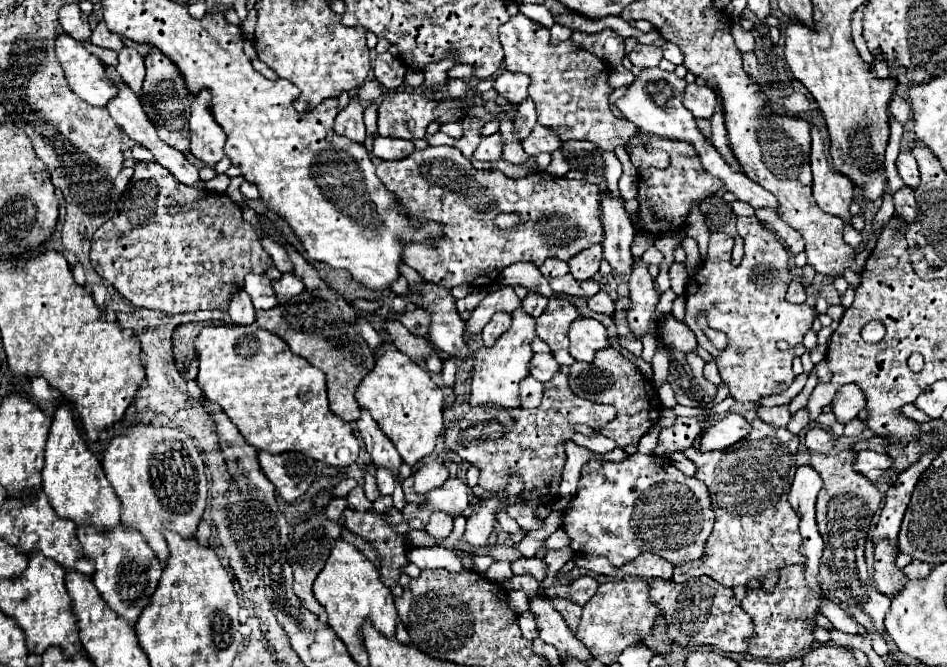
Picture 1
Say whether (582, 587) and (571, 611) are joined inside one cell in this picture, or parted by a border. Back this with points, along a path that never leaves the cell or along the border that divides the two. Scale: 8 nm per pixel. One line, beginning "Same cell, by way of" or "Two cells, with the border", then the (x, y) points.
Two cells, with the border (551, 598), (567, 597), (568, 599), (574, 600), (576, 603), (579, 603), (583, 606)

